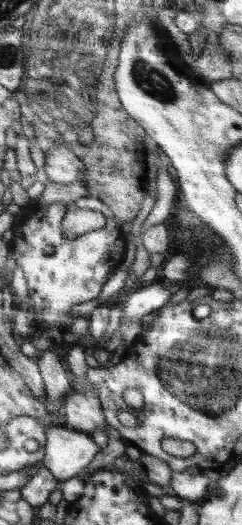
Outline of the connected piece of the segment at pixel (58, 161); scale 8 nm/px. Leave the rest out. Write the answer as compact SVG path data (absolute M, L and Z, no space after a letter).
M66 145L51 146L51 149L45 150L43 170L50 181L65 185L84 181L85 178L85 164Z

